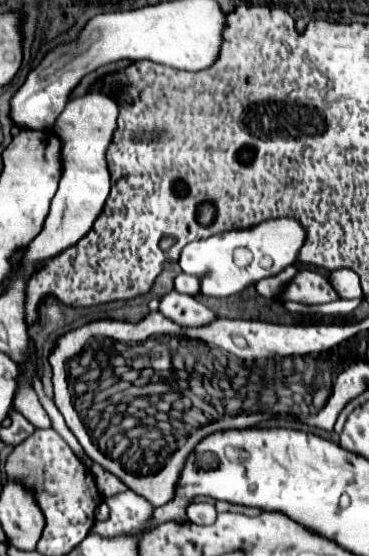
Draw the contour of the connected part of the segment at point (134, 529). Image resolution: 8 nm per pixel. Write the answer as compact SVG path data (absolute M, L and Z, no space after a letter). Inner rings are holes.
M131 490L115 494L113 498L107 498L105 502L111 510L111 516L105 522L95 522L95 526L91 530L105 538L141 532L141 528L145 526L145 522L149 520L149 516L153 512L153 506Z

